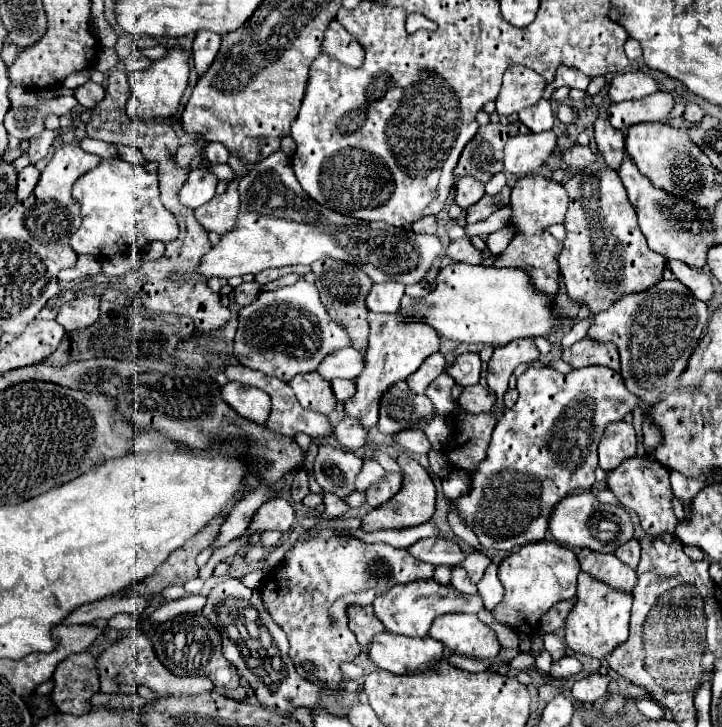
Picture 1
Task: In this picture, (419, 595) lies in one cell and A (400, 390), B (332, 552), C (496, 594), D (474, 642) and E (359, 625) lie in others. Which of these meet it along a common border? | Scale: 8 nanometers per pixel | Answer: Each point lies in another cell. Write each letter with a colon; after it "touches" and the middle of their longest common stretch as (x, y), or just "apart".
A: apart
B: touches (400, 584)
C: touches (482, 601)
D: touches (446, 614)
E: touches (378, 618)

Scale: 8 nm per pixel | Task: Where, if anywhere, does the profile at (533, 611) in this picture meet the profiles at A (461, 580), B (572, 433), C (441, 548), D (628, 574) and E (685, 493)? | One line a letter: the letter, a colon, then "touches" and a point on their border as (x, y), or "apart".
A: apart
B: touches (533, 542)
C: apart
D: touches (578, 561)
E: apart

